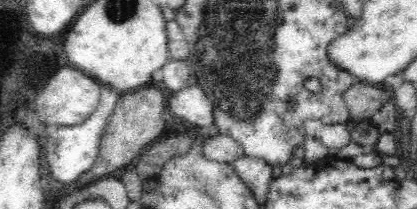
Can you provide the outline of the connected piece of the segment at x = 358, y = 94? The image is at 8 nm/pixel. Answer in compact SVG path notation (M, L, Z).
M355 82L343 92L347 110L351 120L370 119L383 106L383 102L391 100L386 91L367 82Z

